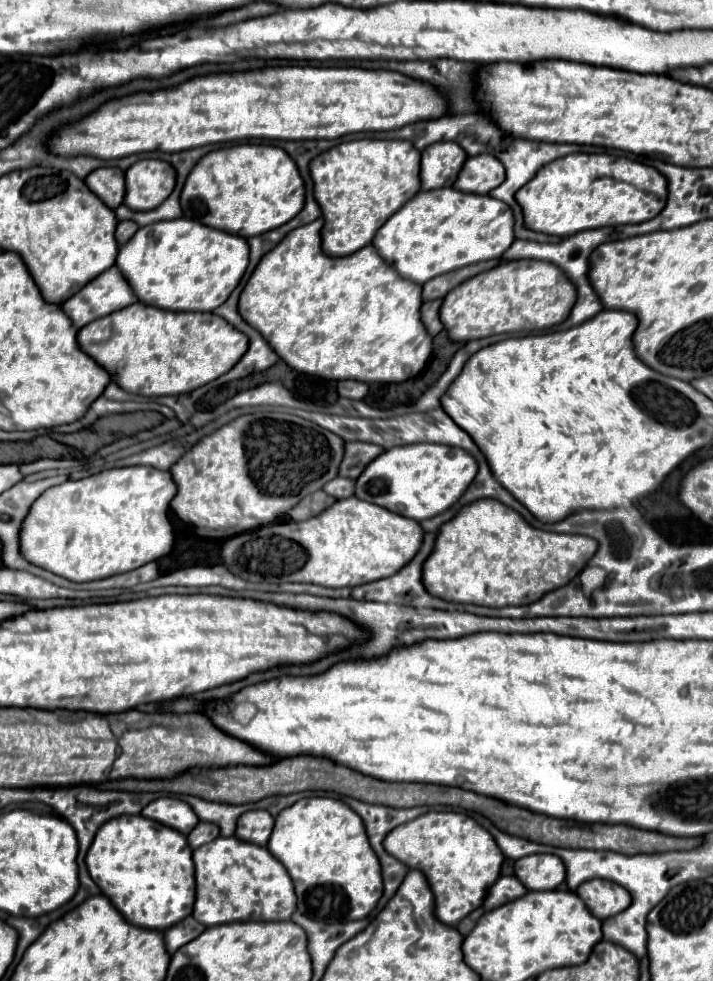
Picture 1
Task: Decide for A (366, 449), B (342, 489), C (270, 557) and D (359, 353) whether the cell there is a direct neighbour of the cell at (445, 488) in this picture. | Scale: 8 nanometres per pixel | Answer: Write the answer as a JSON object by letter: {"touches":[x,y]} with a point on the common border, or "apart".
{"A":{"touches":[368,465]},"B":{"touches":[354,487]},"C":{"touches":[387,508]},"D":"apart"}

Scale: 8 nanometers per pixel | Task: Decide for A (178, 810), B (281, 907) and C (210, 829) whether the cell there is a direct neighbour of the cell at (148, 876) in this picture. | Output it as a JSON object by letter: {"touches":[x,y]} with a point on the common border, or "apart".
{"A":{"touches":[163,825]},"B":{"touches":[194,881]},"C":{"touches":[188,843]}}

